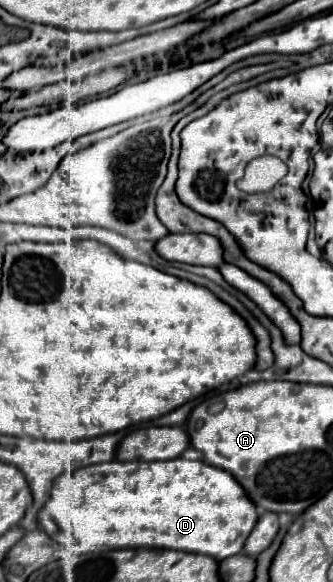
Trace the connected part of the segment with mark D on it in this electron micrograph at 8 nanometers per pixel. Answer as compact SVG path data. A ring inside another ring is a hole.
M192 446L182 456L166 462L112 460L86 466L74 474L62 474L62 478L54 482L54 490L50 490L50 502L38 512L38 524L46 534L76 554L98 554L118 548L170 548L206 554L218 562L242 552L256 522L258 508L248 492L230 472L206 464L201 452Z

